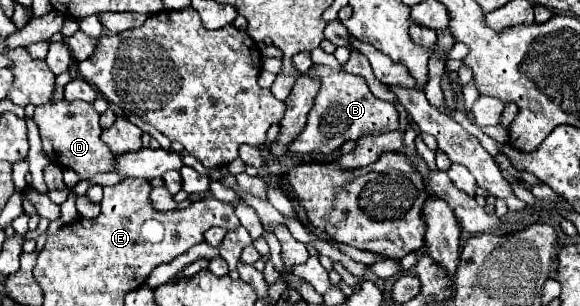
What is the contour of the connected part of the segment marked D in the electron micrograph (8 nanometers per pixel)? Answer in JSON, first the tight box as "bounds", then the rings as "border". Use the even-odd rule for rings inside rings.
{"bounds":[34,100,114,178],"border":[[[80,100],[48,102],[36,108],[34,122],[40,130],[44,152],[52,160],[52,164],[72,168],[80,178],[90,178],[94,174],[110,172],[114,168],[114,154],[100,138],[102,128],[98,124],[98,112],[92,108],[92,104]]]}

